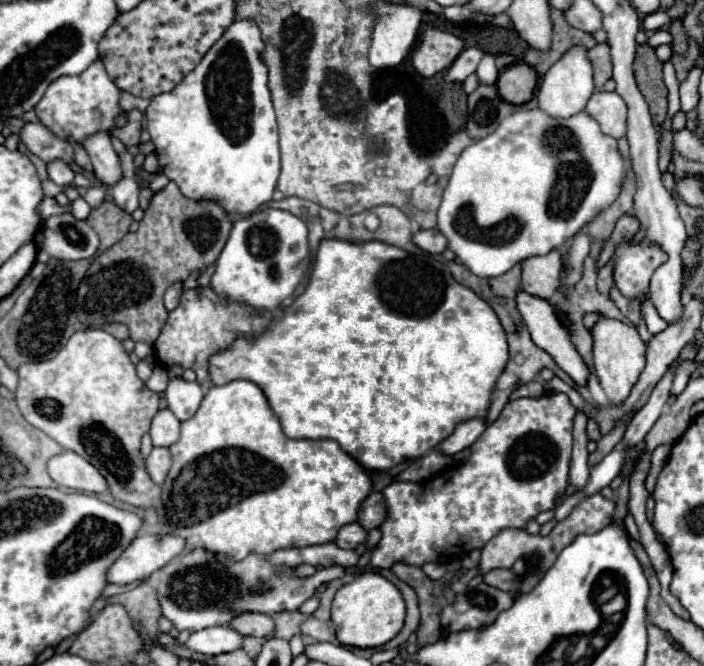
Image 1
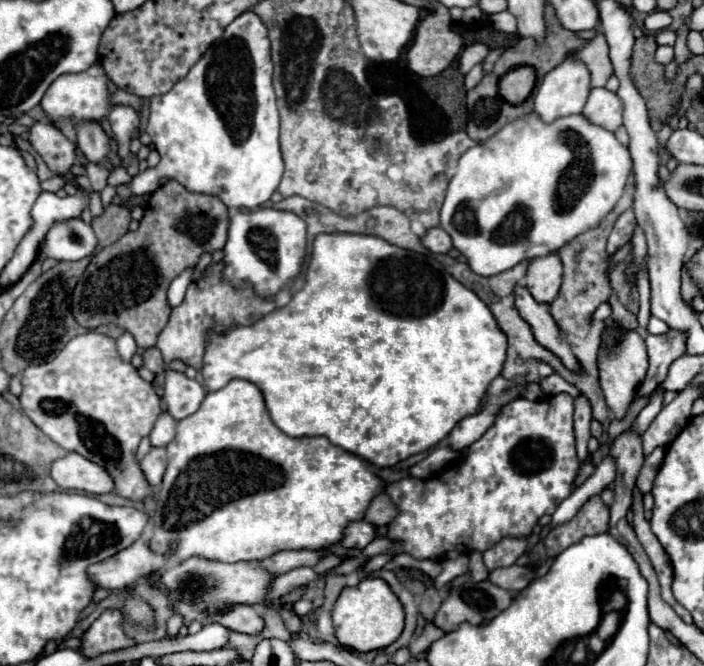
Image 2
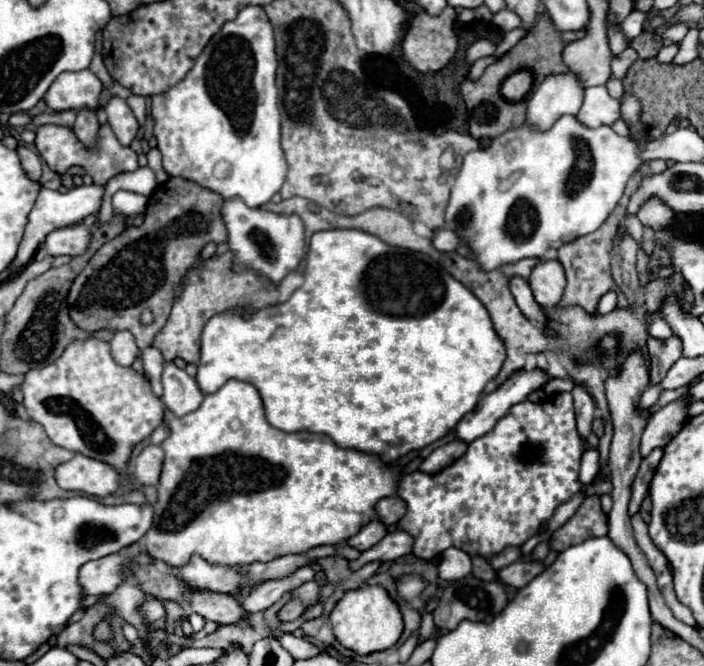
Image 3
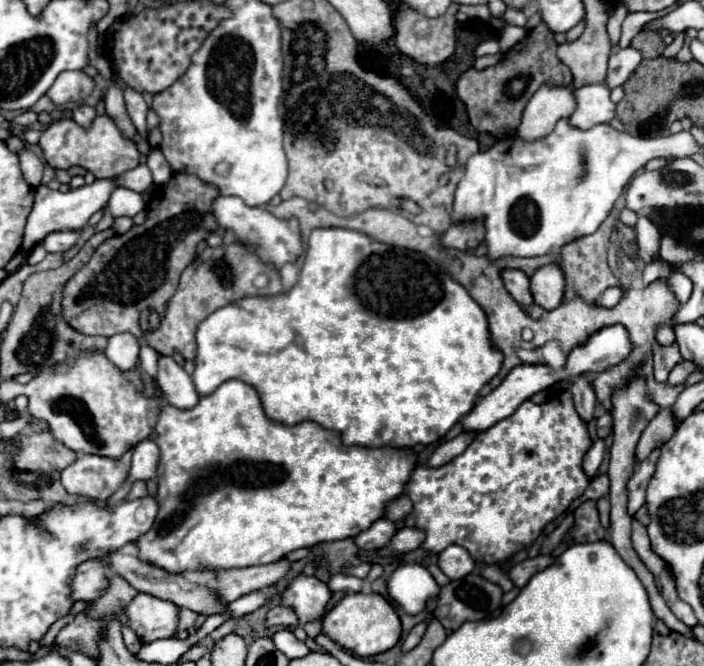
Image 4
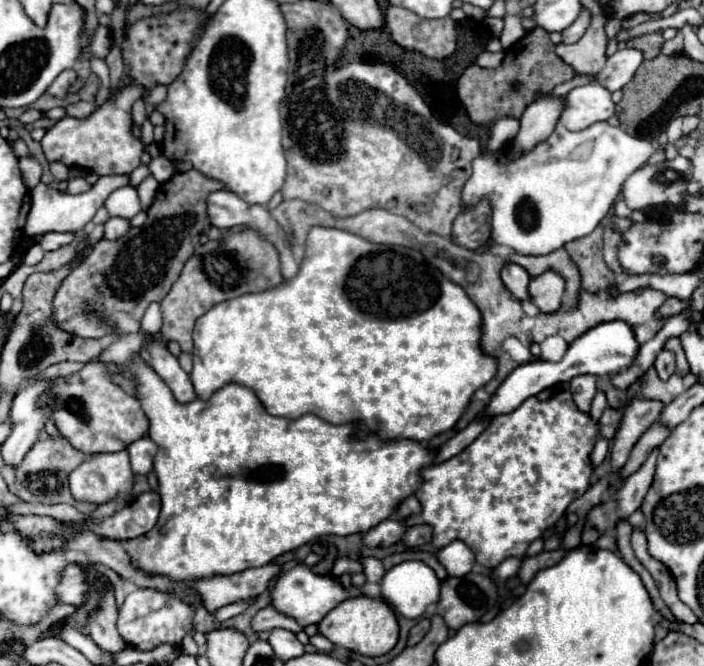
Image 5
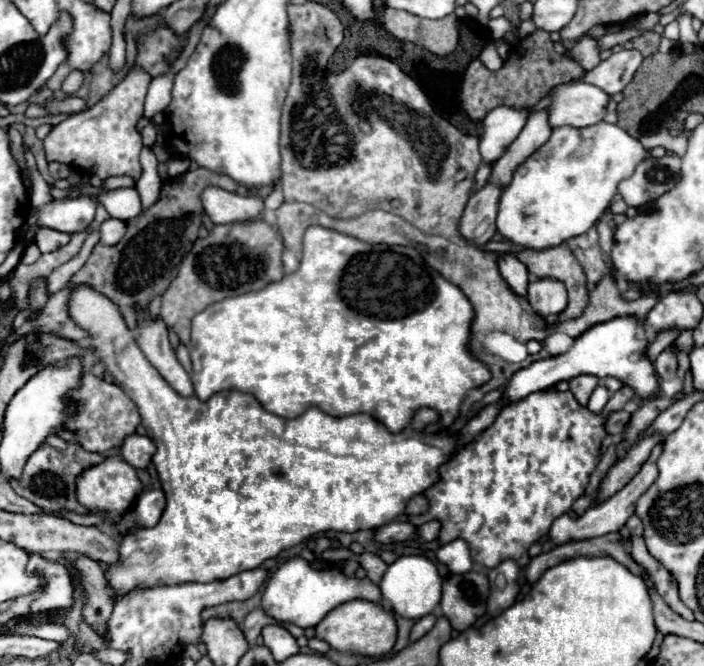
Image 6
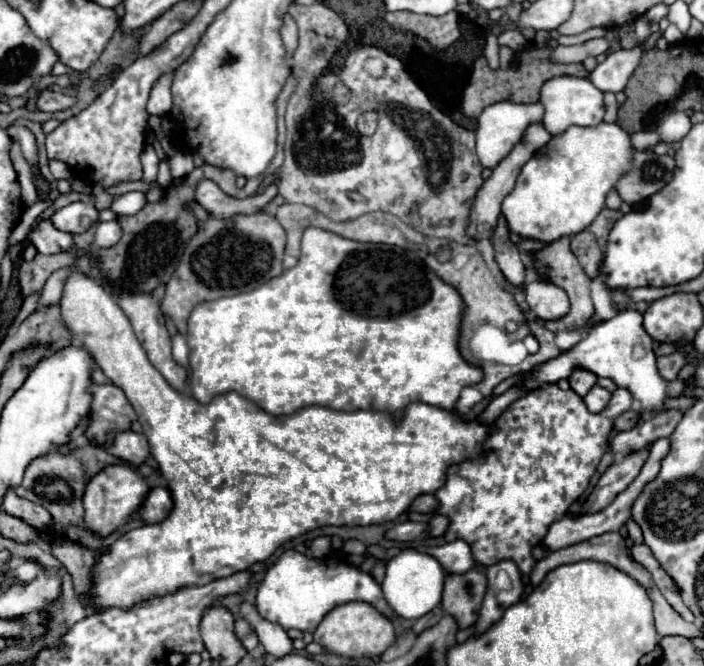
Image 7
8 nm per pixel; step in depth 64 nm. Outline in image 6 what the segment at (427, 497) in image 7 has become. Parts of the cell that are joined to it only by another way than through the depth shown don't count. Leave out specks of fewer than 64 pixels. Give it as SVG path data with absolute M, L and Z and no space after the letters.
M418 494L418 496L414 496L410 502L408 502L408 506L406 506L406 514L410 516L410 514L424 514L428 510L428 500L422 496L422 494Z

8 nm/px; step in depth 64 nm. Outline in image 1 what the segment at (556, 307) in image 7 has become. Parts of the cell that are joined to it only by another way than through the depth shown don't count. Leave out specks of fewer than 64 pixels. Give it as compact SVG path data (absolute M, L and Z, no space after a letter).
M552 250L544 256L532 256L522 262L522 290L550 300L560 286L562 274L562 254L560 250Z

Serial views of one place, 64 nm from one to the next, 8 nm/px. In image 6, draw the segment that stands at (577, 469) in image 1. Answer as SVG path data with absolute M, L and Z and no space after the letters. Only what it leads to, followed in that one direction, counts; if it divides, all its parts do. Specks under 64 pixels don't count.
M582 374L582 376L576 376L570 380L570 392L574 394L574 398L586 406L588 404L588 398L590 394L594 392L594 388L600 384L600 380L596 376L590 376L590 374Z

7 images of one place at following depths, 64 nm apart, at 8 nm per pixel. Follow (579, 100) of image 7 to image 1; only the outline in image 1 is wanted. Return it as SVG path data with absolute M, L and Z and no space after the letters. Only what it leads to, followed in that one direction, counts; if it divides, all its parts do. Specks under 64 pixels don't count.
M594 92L586 104L586 112L598 120L600 130L616 140L626 136L628 108L616 92Z

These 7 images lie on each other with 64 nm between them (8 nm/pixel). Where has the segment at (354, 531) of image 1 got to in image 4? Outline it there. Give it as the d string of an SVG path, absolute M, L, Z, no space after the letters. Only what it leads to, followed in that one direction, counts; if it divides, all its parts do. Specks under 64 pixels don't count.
M376 520L368 530L360 532L356 538L354 538L354 544L360 548L360 550L378 550L382 548L384 544L388 544L388 540L392 538L392 534L396 532L396 524L392 524L390 520Z

